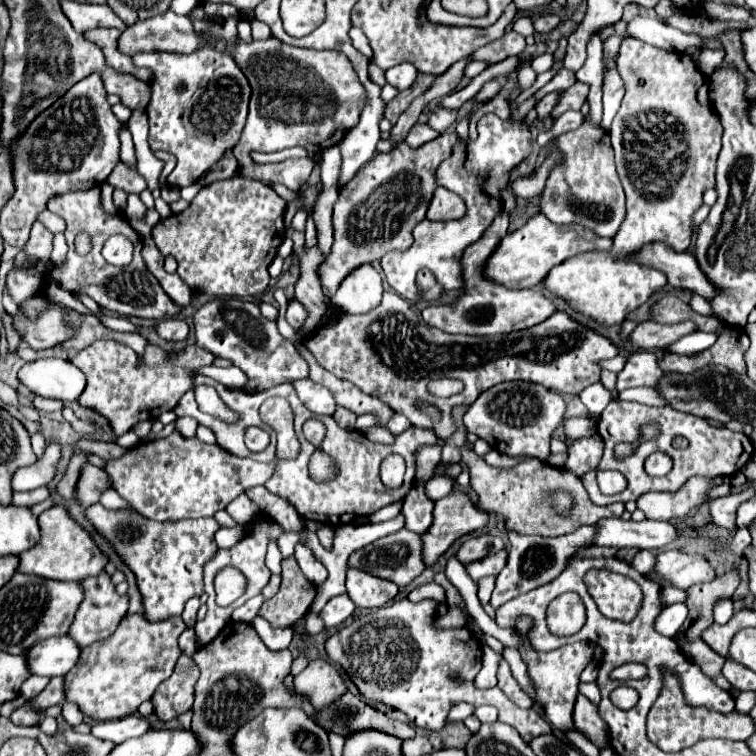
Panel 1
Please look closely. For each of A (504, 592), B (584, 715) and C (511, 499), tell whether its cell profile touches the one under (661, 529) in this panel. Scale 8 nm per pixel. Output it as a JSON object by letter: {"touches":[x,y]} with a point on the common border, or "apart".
{"A":{"touches":[593,535]},"B":"apart","C":{"touches":[606,517]}}

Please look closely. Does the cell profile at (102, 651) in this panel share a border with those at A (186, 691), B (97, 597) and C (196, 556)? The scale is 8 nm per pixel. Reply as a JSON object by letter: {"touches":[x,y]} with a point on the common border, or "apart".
{"A":{"touches":[165,678]},"B":{"touches":[108,637]},"C":{"touches":[160,621]}}

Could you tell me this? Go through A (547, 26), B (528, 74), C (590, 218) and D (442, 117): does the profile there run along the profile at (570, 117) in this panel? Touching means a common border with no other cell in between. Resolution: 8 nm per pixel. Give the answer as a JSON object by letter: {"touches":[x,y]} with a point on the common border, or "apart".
{"A":"apart","B":"apart","C":{"touches":[569,130]},"D":"apart"}

